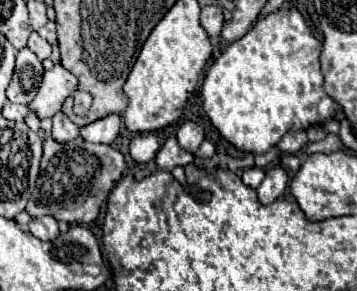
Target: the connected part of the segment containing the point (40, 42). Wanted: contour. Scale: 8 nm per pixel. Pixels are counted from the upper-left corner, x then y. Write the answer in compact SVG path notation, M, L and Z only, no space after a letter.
M31 32L29 42L27 42L27 48L33 50L39 60L45 60L45 58L51 56L51 44L47 40L43 40L37 32Z

